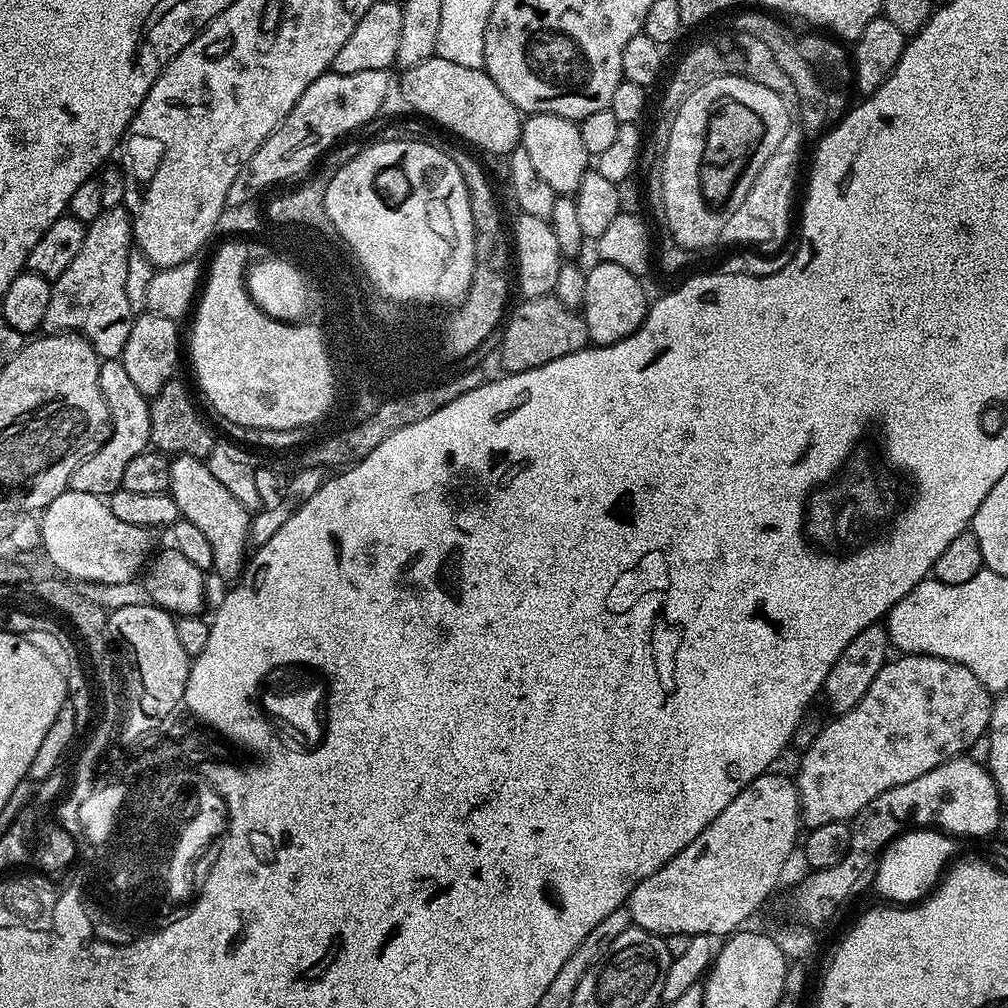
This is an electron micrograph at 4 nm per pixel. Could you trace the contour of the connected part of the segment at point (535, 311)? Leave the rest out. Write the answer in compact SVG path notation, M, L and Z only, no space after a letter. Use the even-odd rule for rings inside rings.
M556 295L539 296L533 300L524 298L519 302L516 309L511 309L502 328L504 341L500 344L500 364L505 373L534 370L546 366L546 362L566 358L566 354L589 347L588 327L583 315L577 309L564 306Z

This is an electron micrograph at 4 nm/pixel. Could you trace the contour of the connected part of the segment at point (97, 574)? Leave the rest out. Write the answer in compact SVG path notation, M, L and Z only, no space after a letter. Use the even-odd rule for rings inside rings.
M65 494L54 498L39 517L41 545L48 551L48 560L60 572L68 576L81 576L81 581L93 584L130 584L137 579L138 570L146 564L144 552L151 553L153 533L146 528L130 528L126 522L118 522L103 499L95 496Z

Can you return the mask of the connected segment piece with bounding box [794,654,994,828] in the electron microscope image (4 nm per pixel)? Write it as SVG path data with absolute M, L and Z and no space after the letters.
M904 654L899 658L889 659L888 663L882 666L882 670L878 670L878 678L874 678L874 682L870 682L870 690L866 690L866 694L862 694L862 702L858 702L858 706L854 706L849 712L841 712L832 718L824 729L821 727L817 731L812 743L803 749L801 756L804 757L800 760L800 769L794 772L796 789L800 795L801 821L808 828L826 826L826 822L851 821L852 817L858 814L858 810L862 810L862 806L866 806L866 802L874 802L874 798L878 798L878 794L886 794L886 790L890 790L893 786L902 786L902 782L914 782L914 778L922 778L922 774L928 772L931 764L938 765L947 760L955 760L957 756L967 753L969 751L967 748L971 744L978 743L979 740L981 743L982 737L987 733L993 703L993 697L982 686L982 682L978 682L978 678L974 678L974 674L970 674L970 670L966 670L966 666L953 664L951 660L943 660L937 656Z

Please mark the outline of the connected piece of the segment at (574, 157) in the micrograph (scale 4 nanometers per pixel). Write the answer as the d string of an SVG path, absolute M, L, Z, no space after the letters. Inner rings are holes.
M541 112L529 115L520 129L520 144L530 154L534 170L538 170L539 177L557 194L576 193L584 173L590 168L590 157L586 145L582 143L577 121Z

